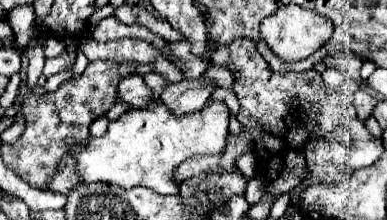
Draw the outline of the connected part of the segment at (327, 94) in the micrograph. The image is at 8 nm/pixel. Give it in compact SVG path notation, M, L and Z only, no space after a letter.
M237 38L231 44L217 46L211 52L211 60L213 64L225 66L237 74L233 80L233 92L241 106L237 120L243 130L237 136L231 134L227 138L227 146L221 154L187 158L181 168L175 170L175 182L181 184L193 176L209 172L237 172L237 158L241 154L255 154L259 176L263 176L263 196L273 194L277 198L307 180L339 184L351 176L351 148L341 138L341 132L351 128L347 122L349 116L343 114L341 96L325 86L319 72L305 70L277 76L267 70L265 60L257 52L257 42L249 38Z

